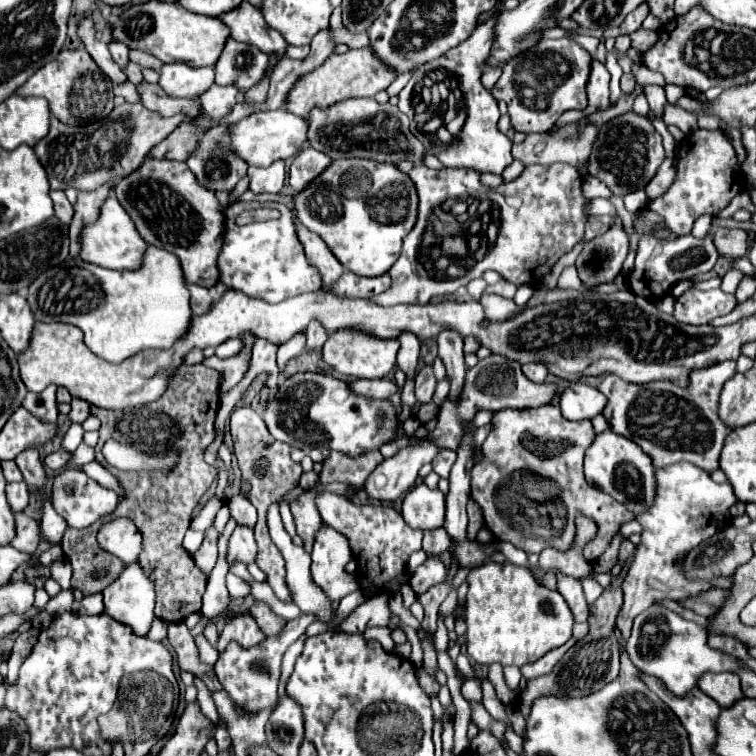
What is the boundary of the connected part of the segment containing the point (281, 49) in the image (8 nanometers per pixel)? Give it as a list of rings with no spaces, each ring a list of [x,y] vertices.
[[[242,2],[236,10],[230,10],[220,18],[228,24],[230,36],[234,40],[252,44],[268,56],[274,54],[282,58],[286,54],[288,44],[282,38],[282,34],[278,34],[278,30],[270,30],[270,26],[266,26],[262,18],[262,12],[254,8],[250,2]]]

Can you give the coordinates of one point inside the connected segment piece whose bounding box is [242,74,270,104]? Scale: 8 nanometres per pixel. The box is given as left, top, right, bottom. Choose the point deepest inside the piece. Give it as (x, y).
(257, 95)

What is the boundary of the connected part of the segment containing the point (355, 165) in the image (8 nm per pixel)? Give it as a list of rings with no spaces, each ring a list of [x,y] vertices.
[[[334,160],[326,168],[326,172],[322,172],[322,176],[314,178],[314,182],[310,182],[310,186],[302,190],[302,194],[294,194],[292,200],[296,206],[296,220],[310,232],[318,234],[344,268],[362,276],[386,274],[400,256],[402,238],[416,224],[418,194],[412,180],[408,178],[408,174],[402,174],[394,164],[378,164],[374,160]]]

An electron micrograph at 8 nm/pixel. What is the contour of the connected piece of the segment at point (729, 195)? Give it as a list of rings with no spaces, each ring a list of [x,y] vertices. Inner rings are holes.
[[[696,130],[682,142],[676,156],[676,180],[670,190],[650,202],[650,210],[664,216],[666,226],[676,234],[690,234],[694,220],[700,214],[716,216],[740,192],[740,164],[736,150],[722,130]]]

